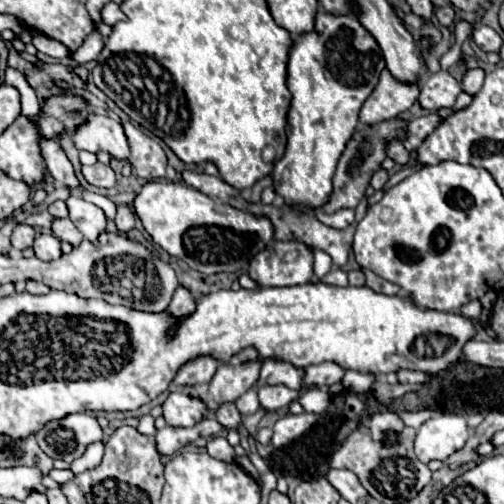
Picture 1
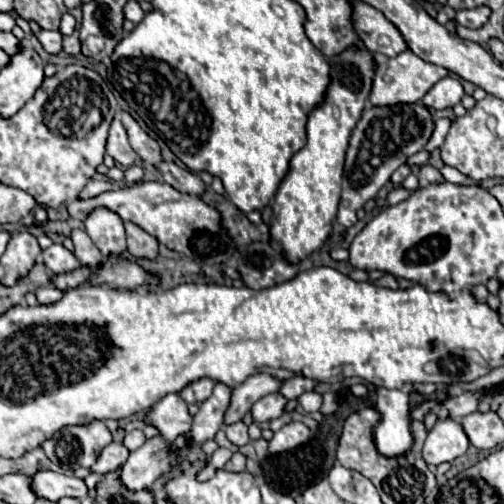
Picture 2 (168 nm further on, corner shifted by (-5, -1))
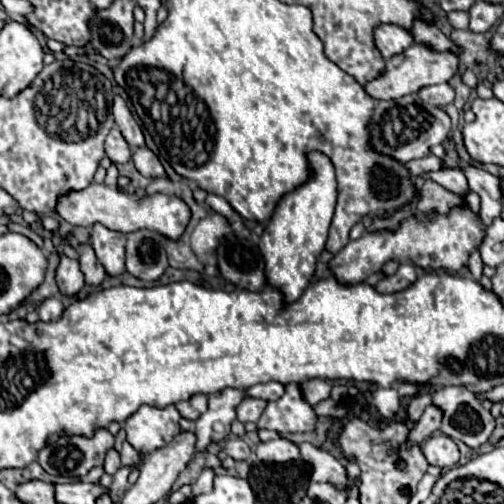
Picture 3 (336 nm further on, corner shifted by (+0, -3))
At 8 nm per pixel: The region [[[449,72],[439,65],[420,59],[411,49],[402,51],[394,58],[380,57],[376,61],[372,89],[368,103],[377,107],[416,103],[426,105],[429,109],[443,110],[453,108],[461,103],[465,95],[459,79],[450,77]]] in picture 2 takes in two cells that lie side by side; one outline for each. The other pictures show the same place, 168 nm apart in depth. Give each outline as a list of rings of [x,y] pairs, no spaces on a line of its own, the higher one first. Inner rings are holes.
[[[411,49],[402,51],[394,58],[380,57],[376,61],[372,89],[368,103],[377,107],[421,102],[422,97],[435,83],[449,76],[449,72],[439,65],[420,59]]]
[[[452,76],[444,77],[426,92],[426,95],[422,97],[421,104],[426,105],[429,109],[443,110],[461,103],[465,93],[458,80]]]

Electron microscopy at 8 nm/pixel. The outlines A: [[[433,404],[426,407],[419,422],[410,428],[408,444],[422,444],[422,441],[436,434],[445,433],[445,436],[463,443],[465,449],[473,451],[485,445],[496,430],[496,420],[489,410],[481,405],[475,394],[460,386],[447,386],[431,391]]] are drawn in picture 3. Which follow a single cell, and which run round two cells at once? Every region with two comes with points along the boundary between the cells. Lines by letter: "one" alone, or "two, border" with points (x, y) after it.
A: two, border (433, 404), (441, 411), (440, 431)

